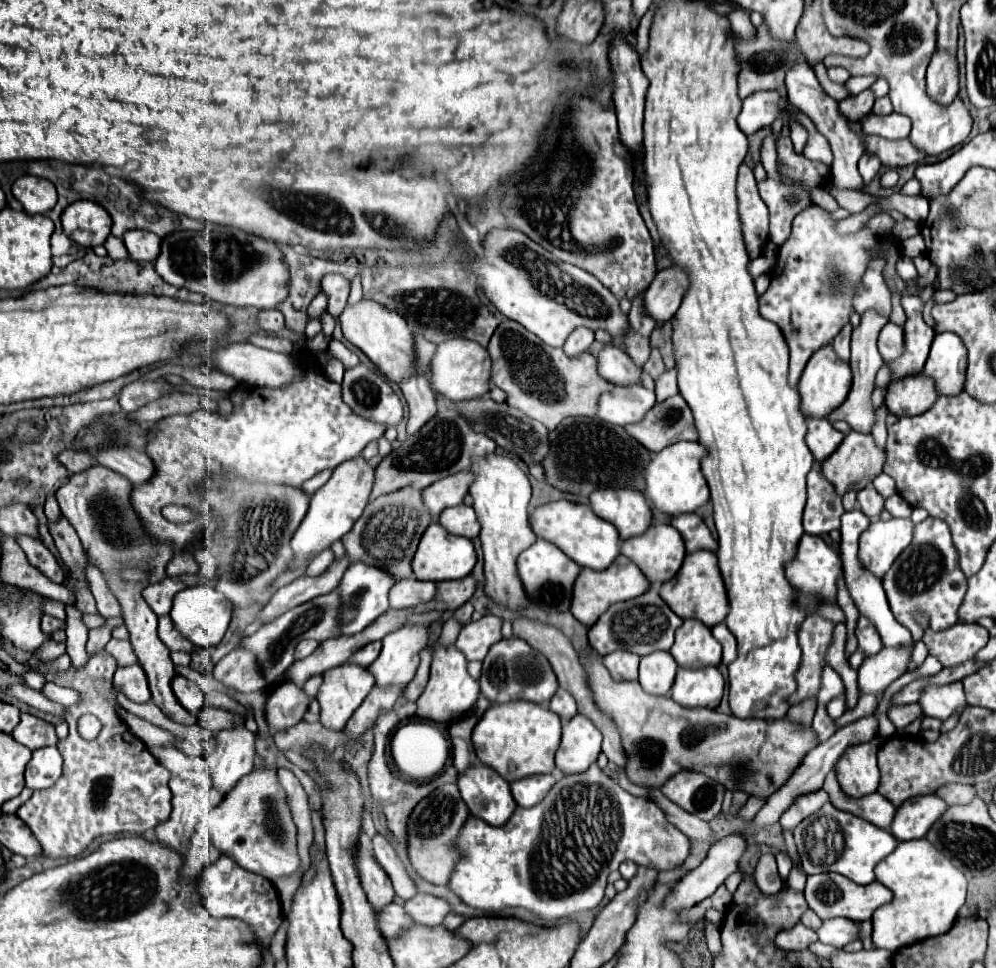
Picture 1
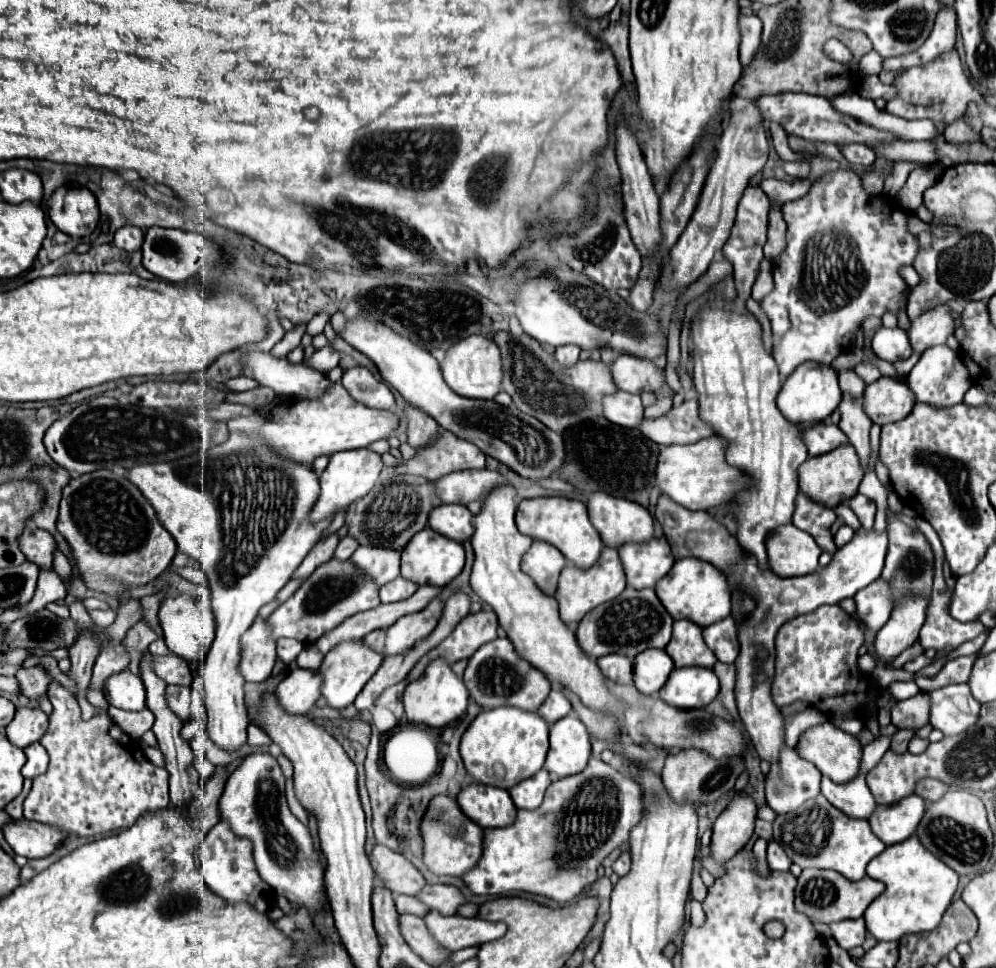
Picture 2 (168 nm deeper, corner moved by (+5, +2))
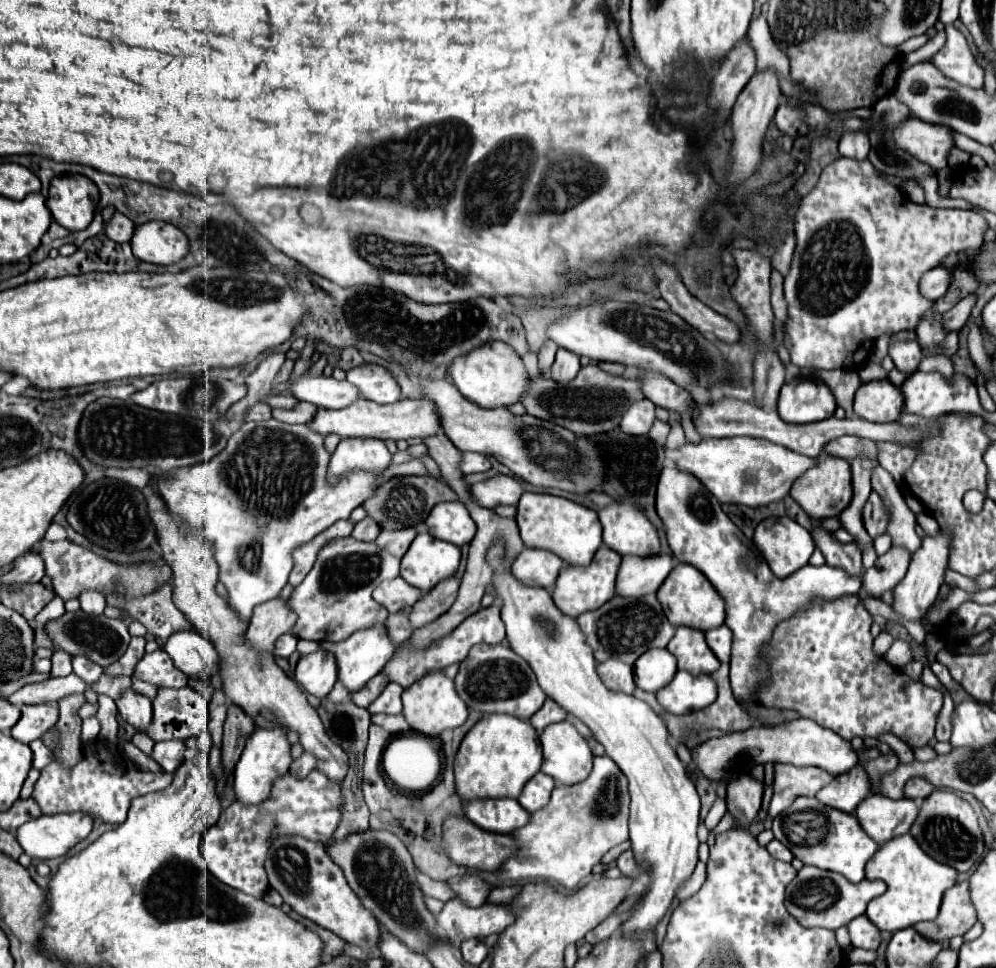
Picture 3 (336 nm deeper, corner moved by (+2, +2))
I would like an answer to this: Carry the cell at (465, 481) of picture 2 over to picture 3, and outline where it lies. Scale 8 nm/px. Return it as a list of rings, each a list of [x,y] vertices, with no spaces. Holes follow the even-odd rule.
[[[495,475],[483,483],[471,485],[473,499],[489,509],[497,505],[517,505],[521,493],[523,493],[521,481],[511,475]]]

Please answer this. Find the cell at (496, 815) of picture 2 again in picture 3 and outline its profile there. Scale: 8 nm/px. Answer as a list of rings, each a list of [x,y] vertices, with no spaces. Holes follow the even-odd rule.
[[[483,799],[469,801],[465,817],[485,831],[509,835],[523,827],[531,815],[521,809],[517,799]]]

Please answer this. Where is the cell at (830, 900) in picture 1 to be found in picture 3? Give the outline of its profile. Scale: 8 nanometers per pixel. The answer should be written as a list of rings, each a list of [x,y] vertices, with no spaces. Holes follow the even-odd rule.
[[[803,867],[797,877],[785,889],[785,907],[803,927],[825,927],[839,929],[851,919],[865,913],[865,907],[877,895],[883,895],[887,885],[883,881],[863,879],[861,883],[849,883],[843,875],[833,871],[823,871],[819,867]]]

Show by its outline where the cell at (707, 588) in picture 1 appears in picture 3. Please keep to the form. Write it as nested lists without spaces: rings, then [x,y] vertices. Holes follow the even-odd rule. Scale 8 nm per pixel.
[[[679,563],[677,567],[673,567],[673,571],[665,579],[665,583],[659,587],[657,599],[661,601],[661,607],[665,609],[665,617],[669,617],[669,623],[673,627],[685,625],[685,627],[691,627],[691,629],[709,631],[709,629],[715,629],[721,623],[725,623],[725,603],[723,603],[723,599],[713,589],[713,585],[707,581],[707,577],[699,569],[695,569],[693,565]]]

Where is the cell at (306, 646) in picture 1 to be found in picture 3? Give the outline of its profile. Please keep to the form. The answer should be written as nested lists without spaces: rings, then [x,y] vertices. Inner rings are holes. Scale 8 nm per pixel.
[[[281,635],[277,639],[277,645],[273,647],[273,655],[275,657],[289,657],[293,651],[295,651],[295,645],[297,645],[297,637],[293,635]]]

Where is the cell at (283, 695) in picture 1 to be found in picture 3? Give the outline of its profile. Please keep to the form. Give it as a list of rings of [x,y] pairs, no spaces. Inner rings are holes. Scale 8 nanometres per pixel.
[[[315,651],[315,653],[309,653],[305,657],[299,659],[297,667],[295,667],[295,681],[299,683],[299,687],[319,699],[327,697],[329,691],[333,689],[335,681],[337,681],[337,663],[333,661],[333,653],[329,651]]]

